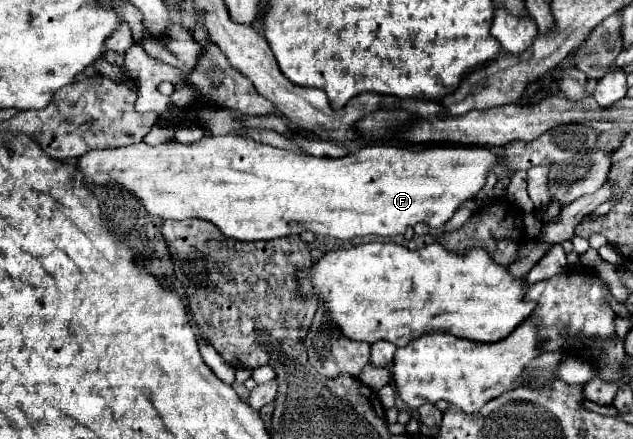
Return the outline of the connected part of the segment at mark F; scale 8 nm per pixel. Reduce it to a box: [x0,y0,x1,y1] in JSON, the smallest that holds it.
[77,135,495,241]

